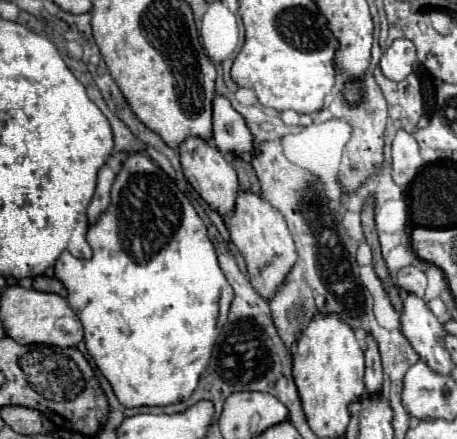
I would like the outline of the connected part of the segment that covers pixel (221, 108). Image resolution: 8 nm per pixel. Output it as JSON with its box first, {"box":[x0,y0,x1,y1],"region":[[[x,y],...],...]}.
{"box":[213,96,253,158],"region":[[[223,96],[213,100],[213,144],[231,156],[249,158],[253,150],[253,134],[245,118]]]}

